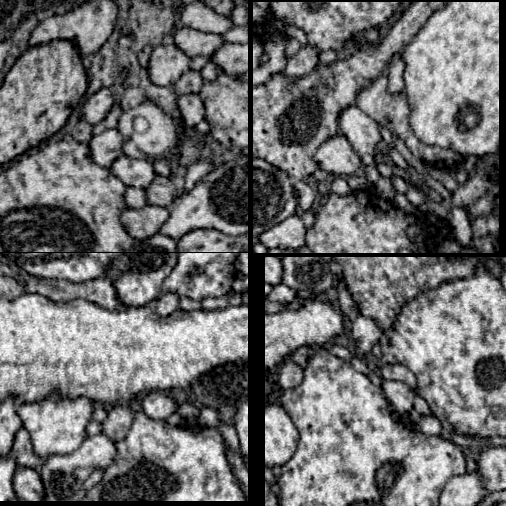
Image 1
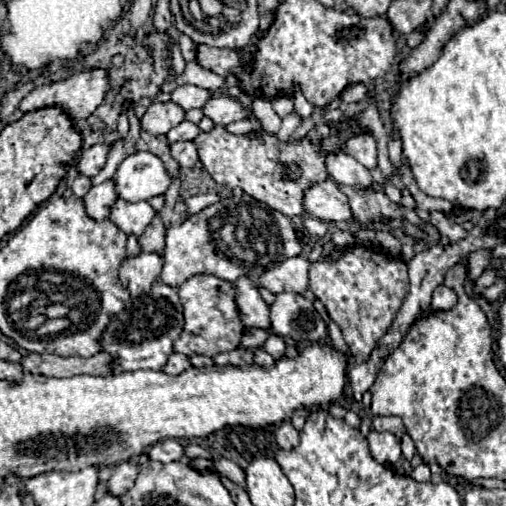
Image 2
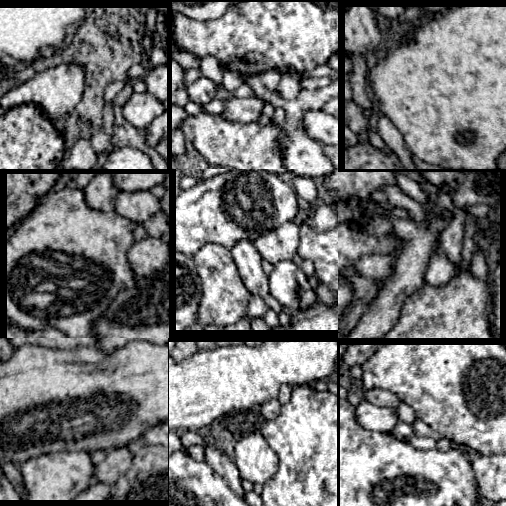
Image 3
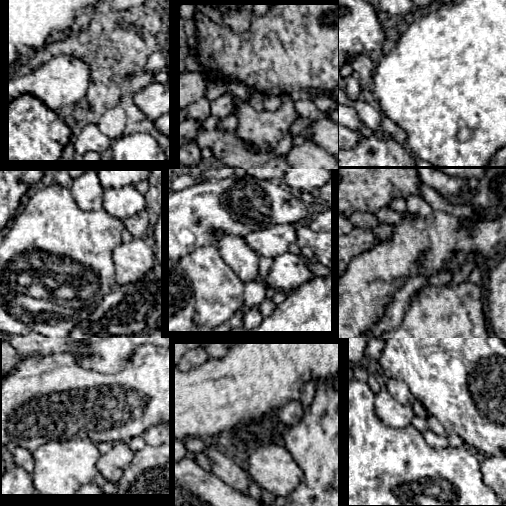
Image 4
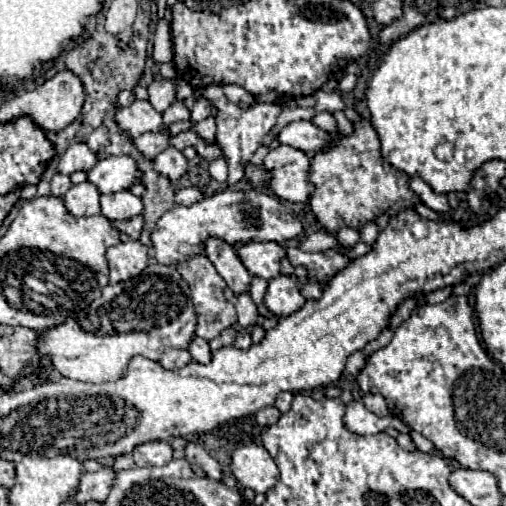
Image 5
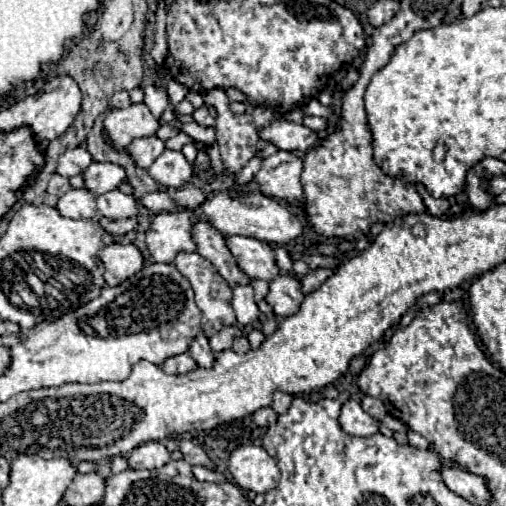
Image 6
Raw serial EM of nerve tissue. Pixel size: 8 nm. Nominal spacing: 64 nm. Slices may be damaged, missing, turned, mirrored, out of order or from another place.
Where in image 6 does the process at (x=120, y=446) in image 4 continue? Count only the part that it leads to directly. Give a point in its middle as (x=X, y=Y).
(x=85, y=490)

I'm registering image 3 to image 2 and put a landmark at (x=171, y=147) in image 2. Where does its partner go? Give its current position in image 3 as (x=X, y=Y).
(x=159, y=137)

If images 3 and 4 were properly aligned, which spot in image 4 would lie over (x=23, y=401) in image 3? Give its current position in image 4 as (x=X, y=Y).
(x=36, y=392)

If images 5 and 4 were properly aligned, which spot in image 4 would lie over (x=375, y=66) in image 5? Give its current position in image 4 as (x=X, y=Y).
(x=380, y=58)

